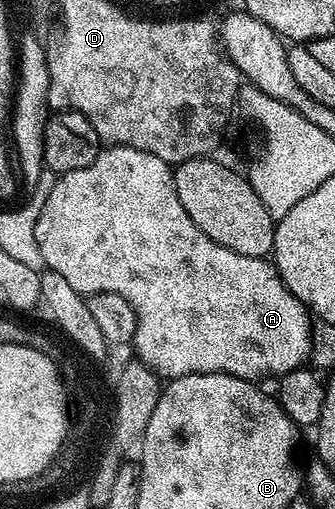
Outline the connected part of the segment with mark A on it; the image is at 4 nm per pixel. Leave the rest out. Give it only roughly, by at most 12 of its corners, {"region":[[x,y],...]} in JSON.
{"region":[[173,166],[59,174],[45,266],[134,307],[161,378],[279,379],[314,317],[194,227]]}

